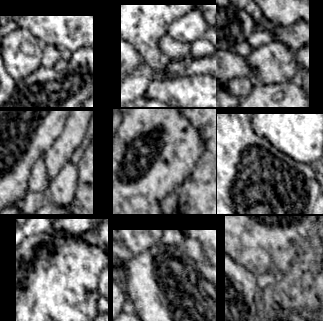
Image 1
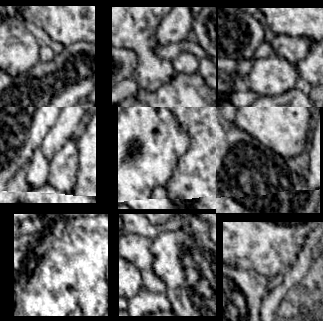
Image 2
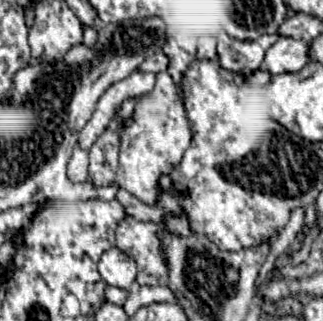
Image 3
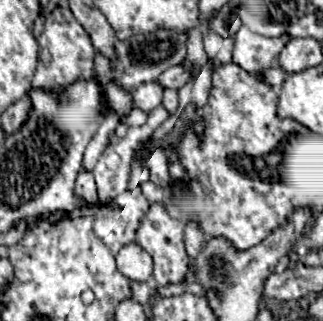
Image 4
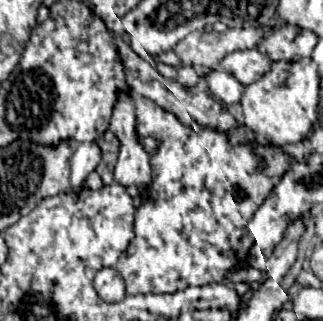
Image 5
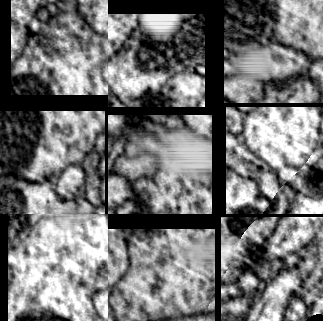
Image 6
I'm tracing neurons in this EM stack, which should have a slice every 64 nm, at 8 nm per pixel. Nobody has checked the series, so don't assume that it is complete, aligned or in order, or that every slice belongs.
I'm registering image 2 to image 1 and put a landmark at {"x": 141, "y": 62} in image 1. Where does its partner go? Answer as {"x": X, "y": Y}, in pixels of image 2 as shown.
{"x": 123, "y": 66}

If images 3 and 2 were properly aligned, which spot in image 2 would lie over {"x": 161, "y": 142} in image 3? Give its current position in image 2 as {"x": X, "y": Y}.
{"x": 147, "y": 154}

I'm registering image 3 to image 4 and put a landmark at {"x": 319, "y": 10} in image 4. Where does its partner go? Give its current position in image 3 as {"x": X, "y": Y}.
{"x": 297, "y": 15}

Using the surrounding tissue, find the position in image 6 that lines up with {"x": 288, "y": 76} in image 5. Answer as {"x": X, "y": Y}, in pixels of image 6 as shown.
{"x": 288, "y": 97}

